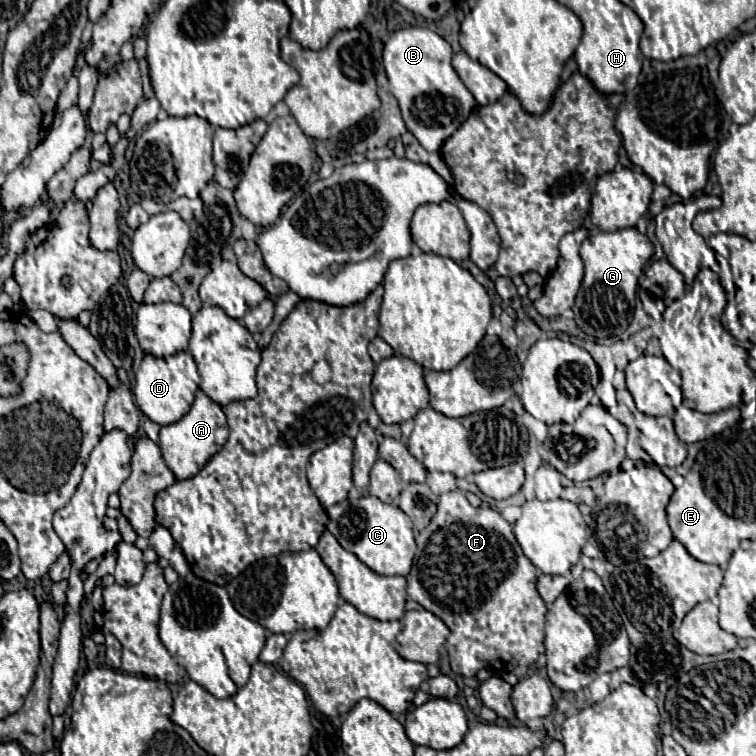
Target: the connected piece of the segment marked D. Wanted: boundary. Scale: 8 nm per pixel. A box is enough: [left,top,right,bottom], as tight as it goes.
[133,351,199,425]

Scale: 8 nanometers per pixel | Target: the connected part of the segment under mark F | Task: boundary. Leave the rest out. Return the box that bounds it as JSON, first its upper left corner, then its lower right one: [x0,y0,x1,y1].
[407,491,547,677]

